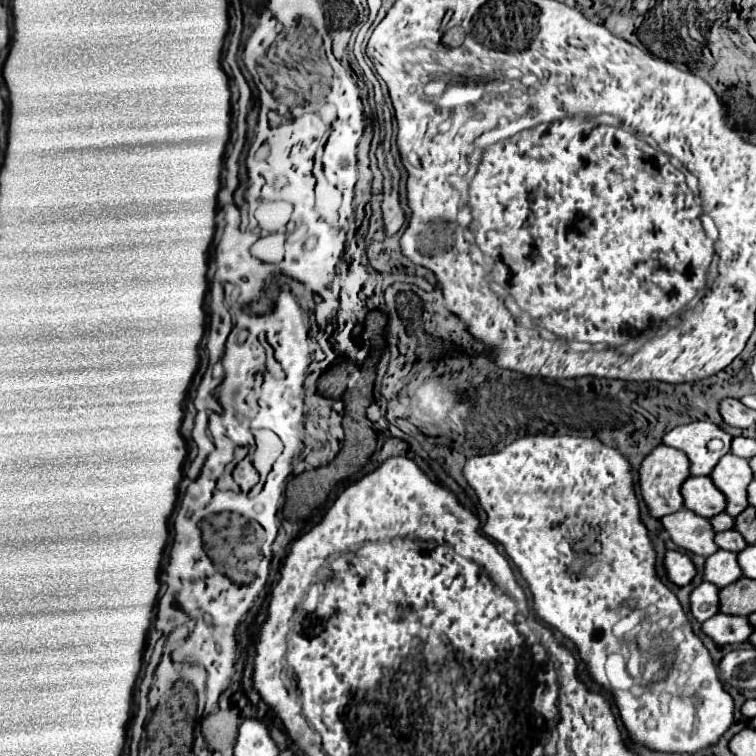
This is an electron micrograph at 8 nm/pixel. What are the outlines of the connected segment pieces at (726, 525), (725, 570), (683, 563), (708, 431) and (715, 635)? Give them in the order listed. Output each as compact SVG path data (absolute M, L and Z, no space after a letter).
M721 512L719 516L713 516L709 522L711 522L711 526L713 526L713 530L715 530L715 532L723 532L723 530L731 530L731 528L733 528L735 518L731 518L729 514Z
M717 550L715 554L705 558L705 568L703 568L703 580L723 588L735 580L739 580L741 568L737 564L737 554L735 552L727 552L727 550Z
M667 550L665 552L665 558L663 558L663 566L665 566L665 572L667 572L667 578L675 584L675 586L685 586L693 580L695 576L695 566L691 564L691 560L681 554L681 552L671 552Z
M691 422L667 432L661 444L687 454L691 476L709 476L719 458L729 452L731 436L713 422Z
M715 614L709 620L703 622L701 630L715 642L715 644L741 644L749 638L753 632L751 624L747 624L747 618L743 616L727 616L727 614Z

